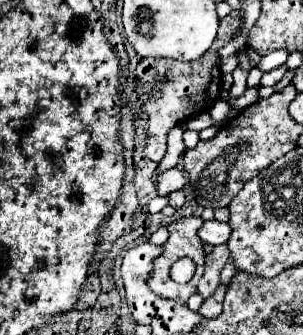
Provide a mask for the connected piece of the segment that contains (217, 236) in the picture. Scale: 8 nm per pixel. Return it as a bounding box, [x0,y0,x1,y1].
[199,220,231,246]

